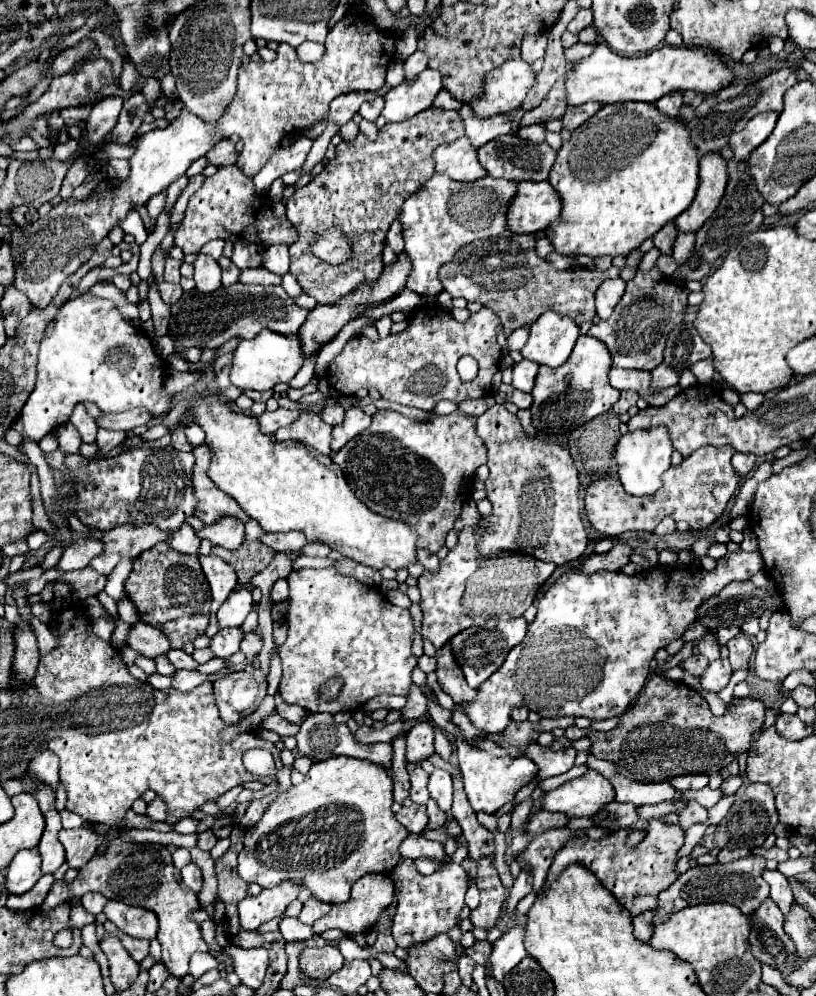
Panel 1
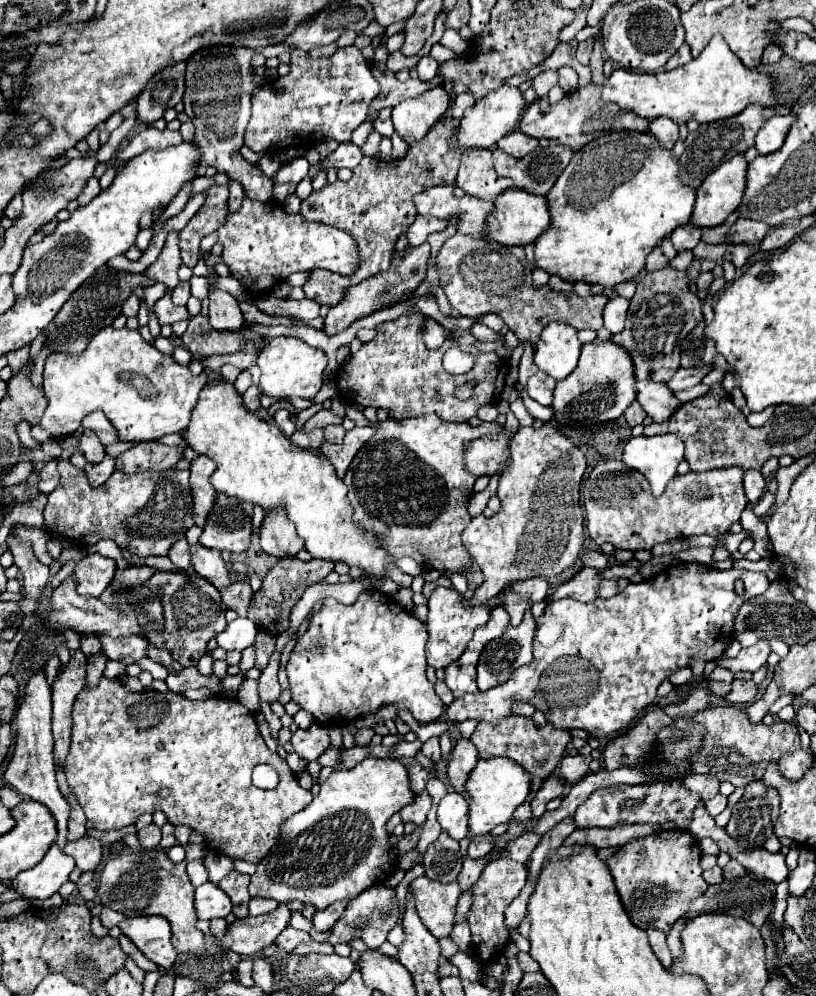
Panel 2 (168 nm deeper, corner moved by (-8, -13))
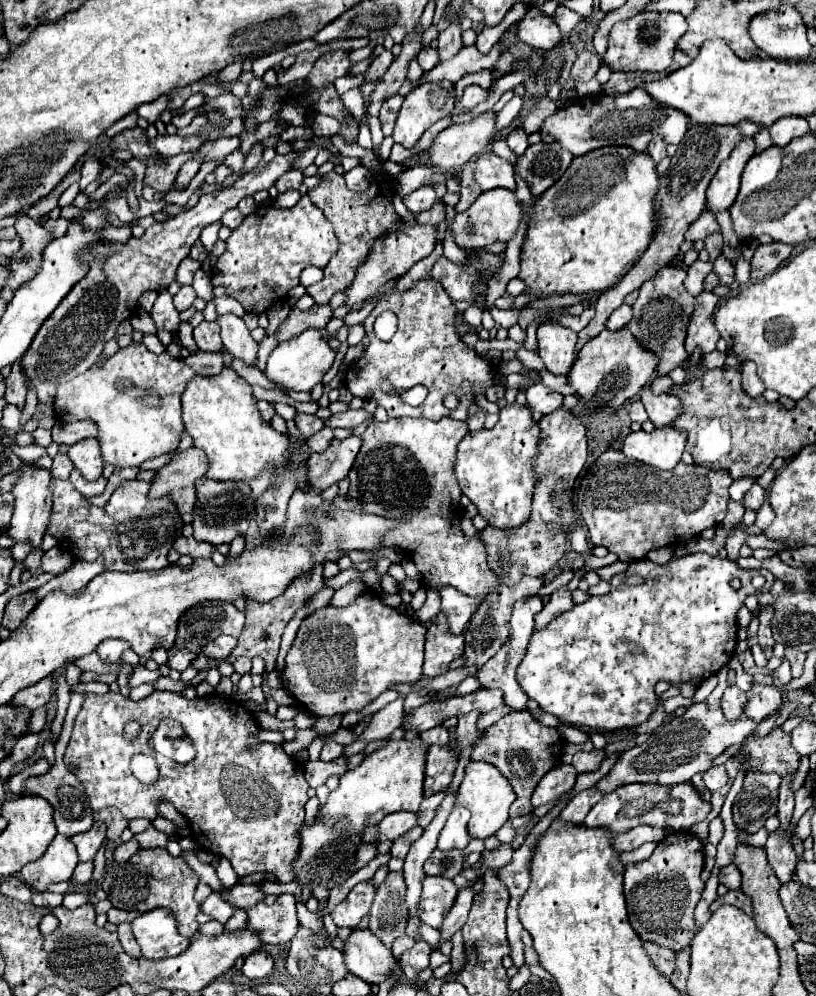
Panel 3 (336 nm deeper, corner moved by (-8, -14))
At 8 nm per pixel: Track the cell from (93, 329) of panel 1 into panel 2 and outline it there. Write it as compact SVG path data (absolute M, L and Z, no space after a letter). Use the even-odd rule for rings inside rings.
M102 327L88 341L80 355L52 353L44 367L44 393L48 407L38 421L52 439L72 435L82 419L92 411L104 411L116 427L122 441L154 441L166 433L180 433L188 427L192 407L198 401L208 375L192 375L188 367L178 365L146 343L138 331L128 327Z

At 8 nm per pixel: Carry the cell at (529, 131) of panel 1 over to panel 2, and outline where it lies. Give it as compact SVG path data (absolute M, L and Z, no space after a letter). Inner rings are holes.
M516 129L510 135L506 135L504 139L500 139L498 147L502 151L506 151L508 155L512 155L512 157L524 157L528 151L538 147L538 141L536 139L528 139L526 135L520 135L518 129Z

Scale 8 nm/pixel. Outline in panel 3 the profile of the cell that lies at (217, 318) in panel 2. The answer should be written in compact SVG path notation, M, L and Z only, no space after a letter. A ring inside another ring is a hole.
M234 314L218 316L218 324L222 328L222 342L224 348L234 356L240 358L246 366L254 366L258 358L258 342L250 336L244 320Z

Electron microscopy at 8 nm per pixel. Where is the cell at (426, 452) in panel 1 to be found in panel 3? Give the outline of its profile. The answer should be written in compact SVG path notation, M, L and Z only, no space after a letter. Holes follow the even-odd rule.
M450 416L438 422L428 418L374 420L362 434L362 448L348 474L348 494L360 500L364 512L404 520L382 542L386 548L408 552L426 584L452 586L474 600L484 600L498 578L486 564L484 544L466 540L460 530L462 490L454 476L456 444L466 434L468 424Z

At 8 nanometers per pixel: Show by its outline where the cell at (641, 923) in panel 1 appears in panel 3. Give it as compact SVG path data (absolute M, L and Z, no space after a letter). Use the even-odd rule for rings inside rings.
M644 942L644 950L646 954L650 956L652 964L656 966L656 970L664 976L664 978L670 978L672 972L674 972L674 962L676 962L676 954L674 952L668 952L666 948L660 948L652 942Z

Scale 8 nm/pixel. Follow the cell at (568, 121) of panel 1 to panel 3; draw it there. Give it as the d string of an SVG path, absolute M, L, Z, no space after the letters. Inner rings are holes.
M634 88L614 98L604 94L580 98L572 106L562 108L554 116L550 116L542 124L540 132L554 136L556 142L574 156L584 156L586 152L602 146L628 146L634 152L646 152L648 142L652 140L656 130L666 144L678 144L690 124L692 120L684 112L656 102L644 88Z

